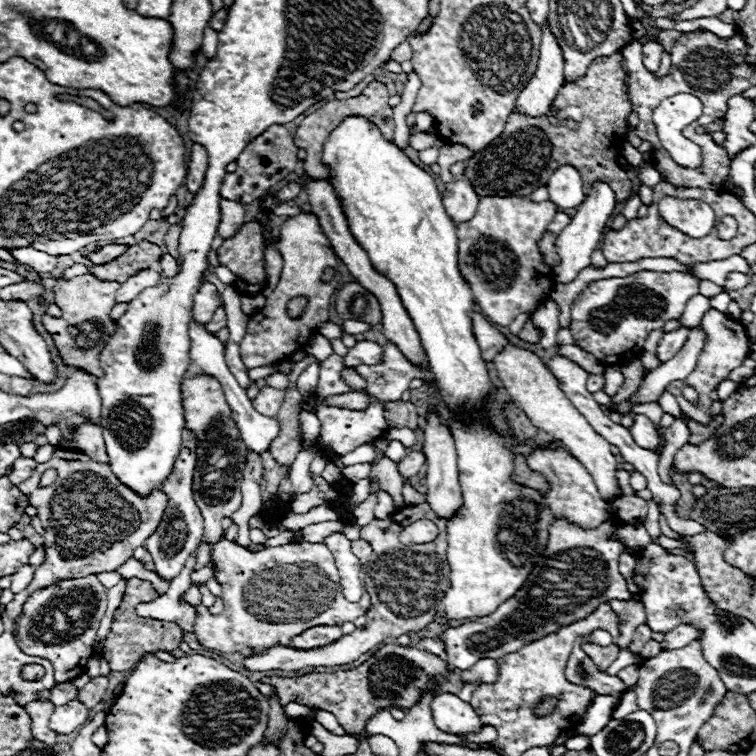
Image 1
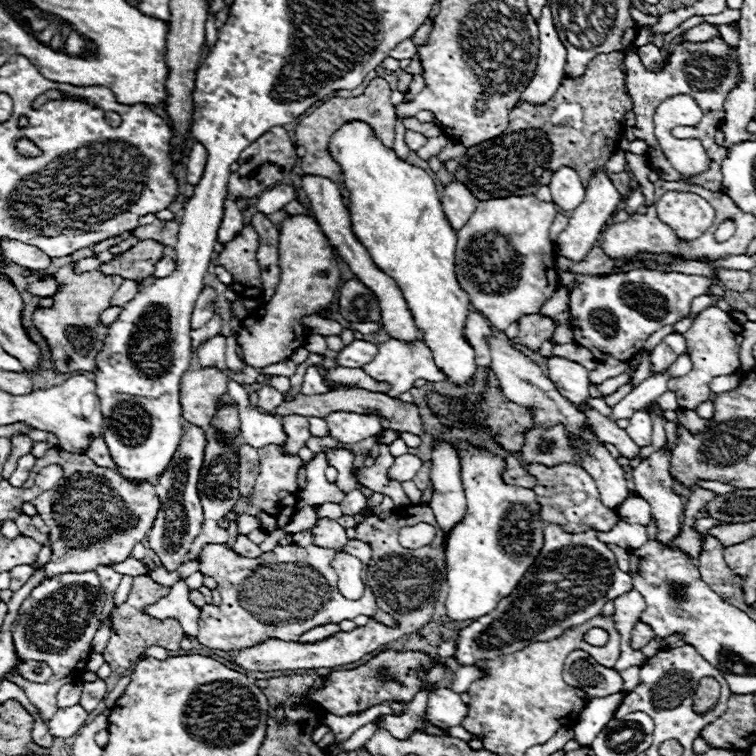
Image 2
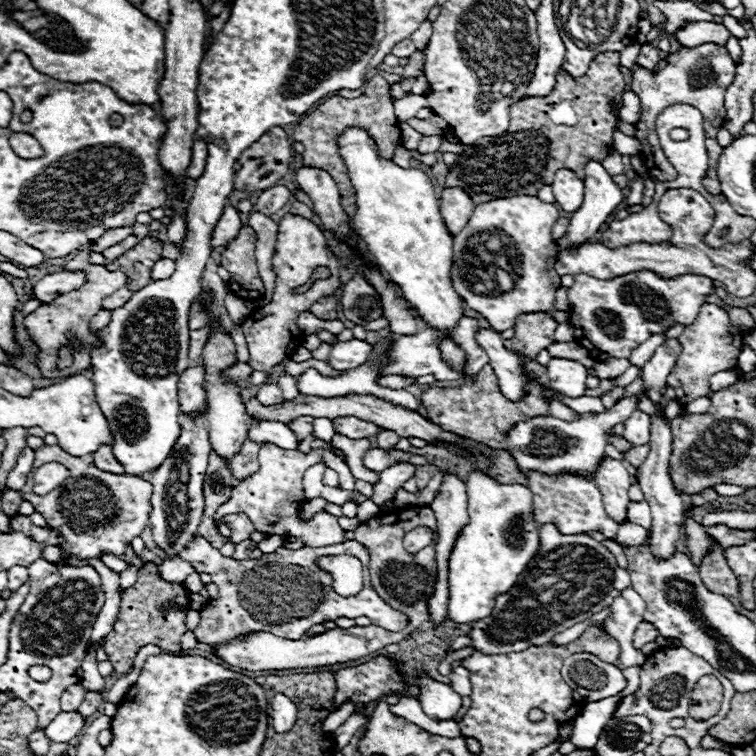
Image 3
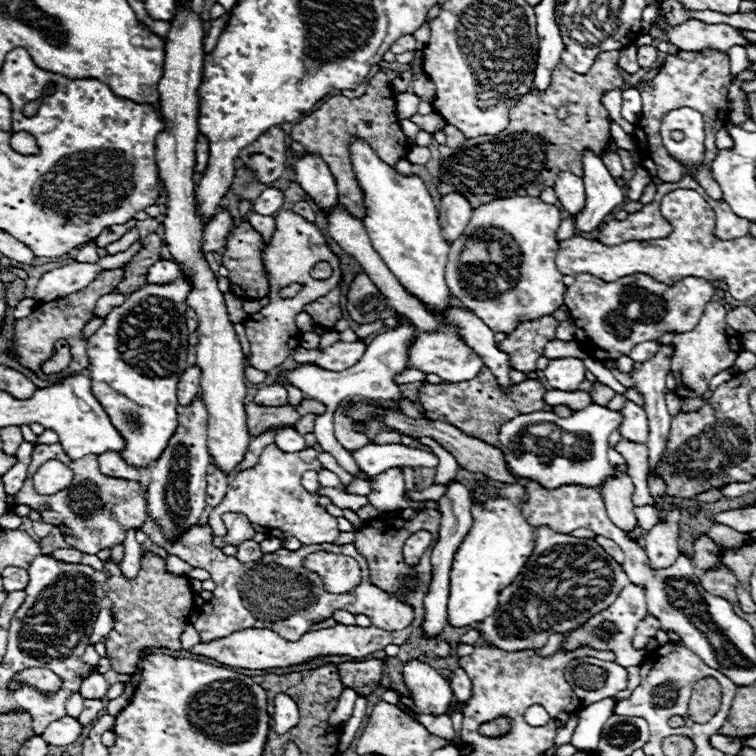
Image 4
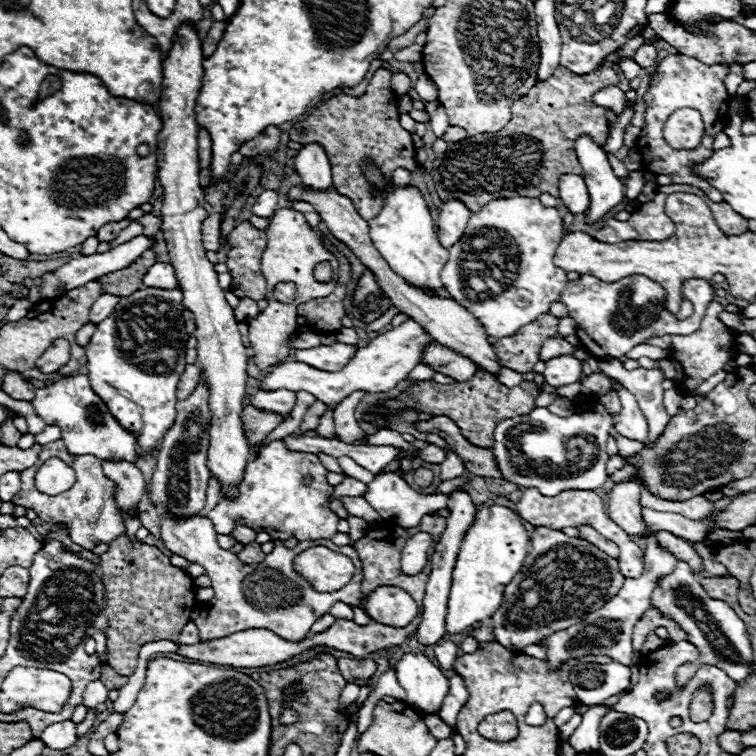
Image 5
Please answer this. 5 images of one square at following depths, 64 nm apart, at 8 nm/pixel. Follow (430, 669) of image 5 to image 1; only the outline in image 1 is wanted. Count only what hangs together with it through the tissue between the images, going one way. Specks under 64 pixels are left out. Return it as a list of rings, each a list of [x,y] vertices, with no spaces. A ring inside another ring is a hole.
[[[448,692],[436,694],[436,698],[432,698],[430,708],[432,708],[434,724],[442,732],[456,734],[456,736],[468,736],[484,728],[476,710],[454,694],[448,694]]]

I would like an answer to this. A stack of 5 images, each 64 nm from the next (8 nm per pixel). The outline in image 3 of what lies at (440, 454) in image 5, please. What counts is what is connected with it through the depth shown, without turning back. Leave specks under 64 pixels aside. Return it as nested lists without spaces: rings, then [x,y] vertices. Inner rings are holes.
[[[250,420],[248,422],[248,440],[256,442],[256,444],[272,442],[286,450],[292,450],[298,446],[292,430],[288,430],[288,426],[284,422],[276,422],[276,420]],[[370,448],[370,450],[366,452],[364,466],[370,468],[370,470],[374,470],[374,472],[382,472],[382,470],[386,470],[390,464],[394,464],[396,460],[410,460],[410,462],[414,462],[416,466],[428,464],[424,458],[414,456],[414,454],[410,454],[410,452],[394,452],[392,448],[388,448],[388,450],[384,450],[384,448]]]

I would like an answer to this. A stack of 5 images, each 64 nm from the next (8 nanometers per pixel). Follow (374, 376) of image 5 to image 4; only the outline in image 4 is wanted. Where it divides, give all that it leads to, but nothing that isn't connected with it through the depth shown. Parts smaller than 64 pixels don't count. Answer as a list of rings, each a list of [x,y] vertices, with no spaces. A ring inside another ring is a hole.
[[[402,326],[402,328],[394,328],[390,332],[384,332],[380,336],[376,336],[362,360],[348,368],[348,370],[342,370],[342,372],[328,372],[324,368],[318,368],[318,366],[300,366],[300,368],[294,368],[290,370],[286,376],[282,376],[282,380],[288,380],[292,382],[298,390],[302,390],[306,396],[310,398],[316,398],[320,402],[324,402],[328,406],[328,410],[334,412],[334,408],[346,400],[346,398],[372,398],[372,400],[392,400],[396,404],[400,404],[400,410],[404,410],[406,414],[414,416],[414,418],[420,418],[422,412],[418,410],[418,406],[406,398],[400,388],[394,384],[394,376],[402,370],[406,370],[406,350],[408,350],[408,342],[418,334],[418,330],[414,326]]]

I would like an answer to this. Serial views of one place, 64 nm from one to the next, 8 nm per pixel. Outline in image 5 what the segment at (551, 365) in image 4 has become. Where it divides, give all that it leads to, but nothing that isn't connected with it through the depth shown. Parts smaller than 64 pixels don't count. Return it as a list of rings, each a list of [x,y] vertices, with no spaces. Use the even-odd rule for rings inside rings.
[[[552,358],[546,362],[546,368],[542,372],[548,386],[568,386],[582,378],[582,360],[578,358]]]

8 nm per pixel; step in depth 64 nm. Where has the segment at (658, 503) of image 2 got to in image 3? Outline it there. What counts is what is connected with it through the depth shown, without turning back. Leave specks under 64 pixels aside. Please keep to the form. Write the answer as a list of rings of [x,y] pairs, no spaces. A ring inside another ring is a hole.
[[[652,416],[652,438],[650,438],[648,446],[650,446],[650,454],[648,454],[646,462],[638,468],[638,474],[636,474],[640,490],[652,510],[652,536],[648,538],[648,544],[652,546],[652,552],[658,558],[670,558],[676,552],[676,542],[682,532],[684,502],[682,502],[680,494],[676,492],[676,488],[670,480],[670,474],[668,474],[668,462],[672,456],[672,432],[670,432],[670,426],[658,416]]]

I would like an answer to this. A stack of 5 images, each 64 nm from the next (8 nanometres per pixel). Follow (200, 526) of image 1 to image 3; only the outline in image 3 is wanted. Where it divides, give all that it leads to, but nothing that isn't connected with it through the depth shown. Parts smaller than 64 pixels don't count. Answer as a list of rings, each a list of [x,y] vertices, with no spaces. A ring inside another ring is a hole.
[[[180,414],[180,440],[176,440],[176,446],[172,454],[164,460],[164,466],[160,470],[154,470],[152,474],[152,518],[150,518],[150,530],[152,538],[158,544],[158,548],[164,552],[166,558],[178,556],[188,542],[196,536],[202,514],[204,514],[204,496],[202,496],[202,482],[204,482],[204,470],[208,466],[208,454],[210,454],[210,440],[208,430],[204,424],[204,416],[186,416]]]

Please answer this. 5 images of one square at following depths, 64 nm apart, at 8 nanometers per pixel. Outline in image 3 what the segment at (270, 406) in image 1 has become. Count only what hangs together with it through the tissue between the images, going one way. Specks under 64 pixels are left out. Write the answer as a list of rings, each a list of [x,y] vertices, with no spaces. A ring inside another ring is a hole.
[[[262,384],[258,390],[258,400],[262,406],[272,406],[272,404],[280,404],[284,402],[282,392],[276,384]]]

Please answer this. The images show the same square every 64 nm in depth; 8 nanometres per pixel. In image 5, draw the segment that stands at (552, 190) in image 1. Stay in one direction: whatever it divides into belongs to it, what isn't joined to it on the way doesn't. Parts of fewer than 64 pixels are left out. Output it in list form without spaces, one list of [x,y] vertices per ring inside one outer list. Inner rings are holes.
[[[562,174],[558,180],[558,192],[562,204],[572,212],[572,214],[582,214],[588,210],[590,198],[586,190],[586,182],[582,176],[576,174]]]

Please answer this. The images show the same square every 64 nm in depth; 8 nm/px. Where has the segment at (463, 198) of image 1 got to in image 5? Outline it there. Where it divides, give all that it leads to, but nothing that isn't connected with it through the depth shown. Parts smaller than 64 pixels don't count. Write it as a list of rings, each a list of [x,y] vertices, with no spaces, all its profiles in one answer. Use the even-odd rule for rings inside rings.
[[[452,198],[452,200],[446,200],[440,208],[440,214],[438,214],[438,238],[440,238],[440,244],[444,246],[452,246],[456,244],[462,236],[464,236],[464,228],[470,220],[472,212],[466,208],[464,202]]]

